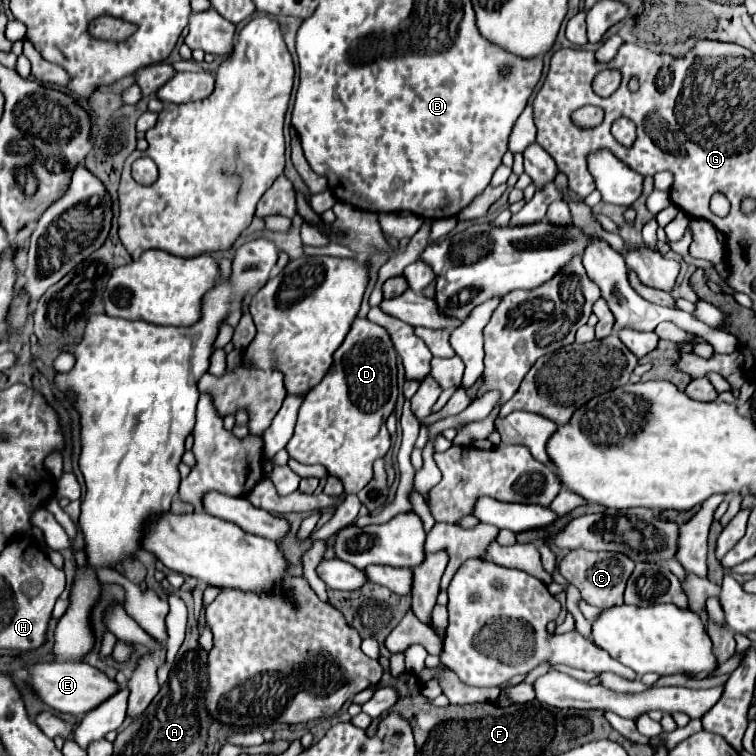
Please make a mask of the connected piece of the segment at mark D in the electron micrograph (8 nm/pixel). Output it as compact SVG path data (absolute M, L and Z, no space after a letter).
M357 317L323 381L311 389L299 407L295 433L287 443L289 457L305 465L323 465L341 479L347 493L359 493L373 479L373 463L391 447L385 421L397 401L397 353L389 333Z

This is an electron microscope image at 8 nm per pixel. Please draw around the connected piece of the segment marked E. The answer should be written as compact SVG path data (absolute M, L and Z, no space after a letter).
M69 661L37 663L29 667L29 685L51 709L81 717L87 715L91 709L99 707L103 701L107 701L121 689L121 685L115 679L109 679L97 667L91 667L87 663L69 663Z

